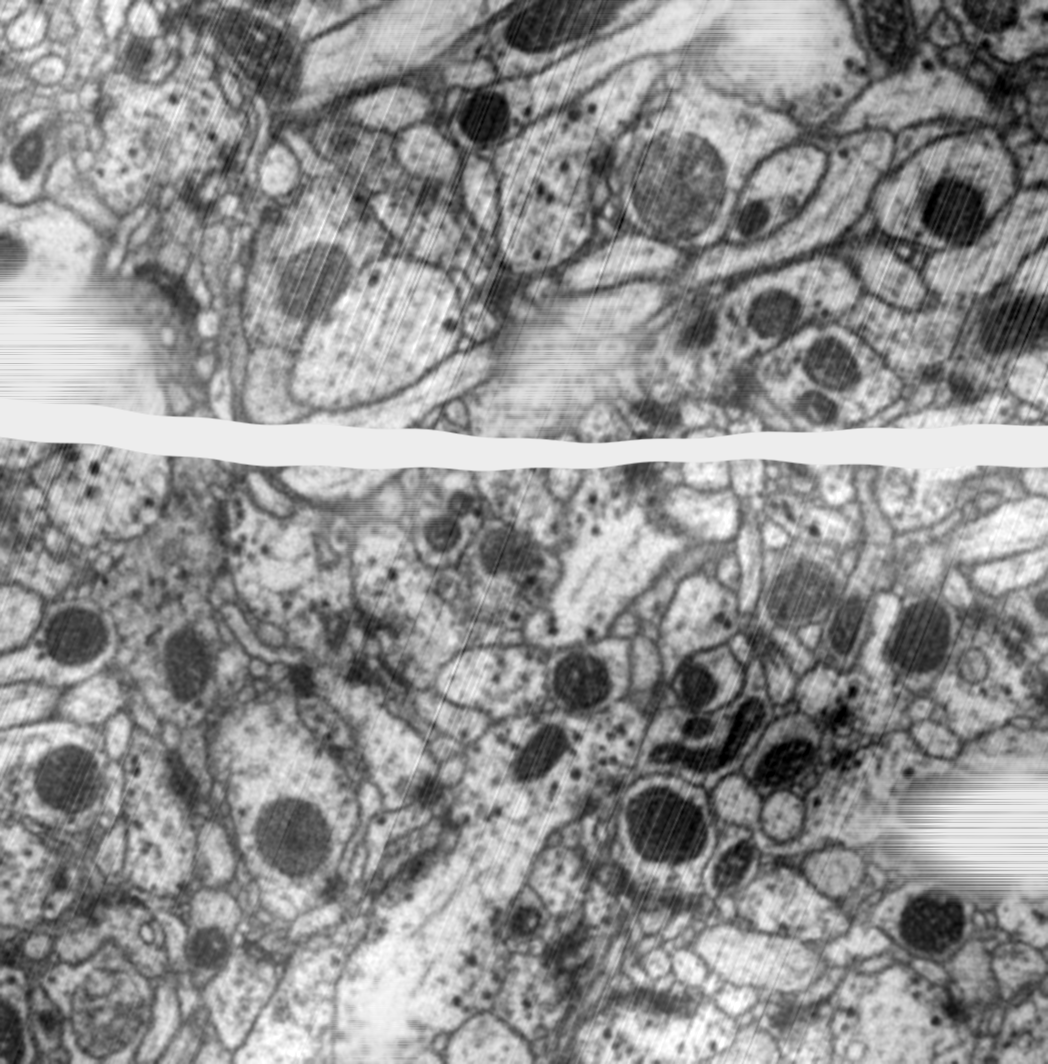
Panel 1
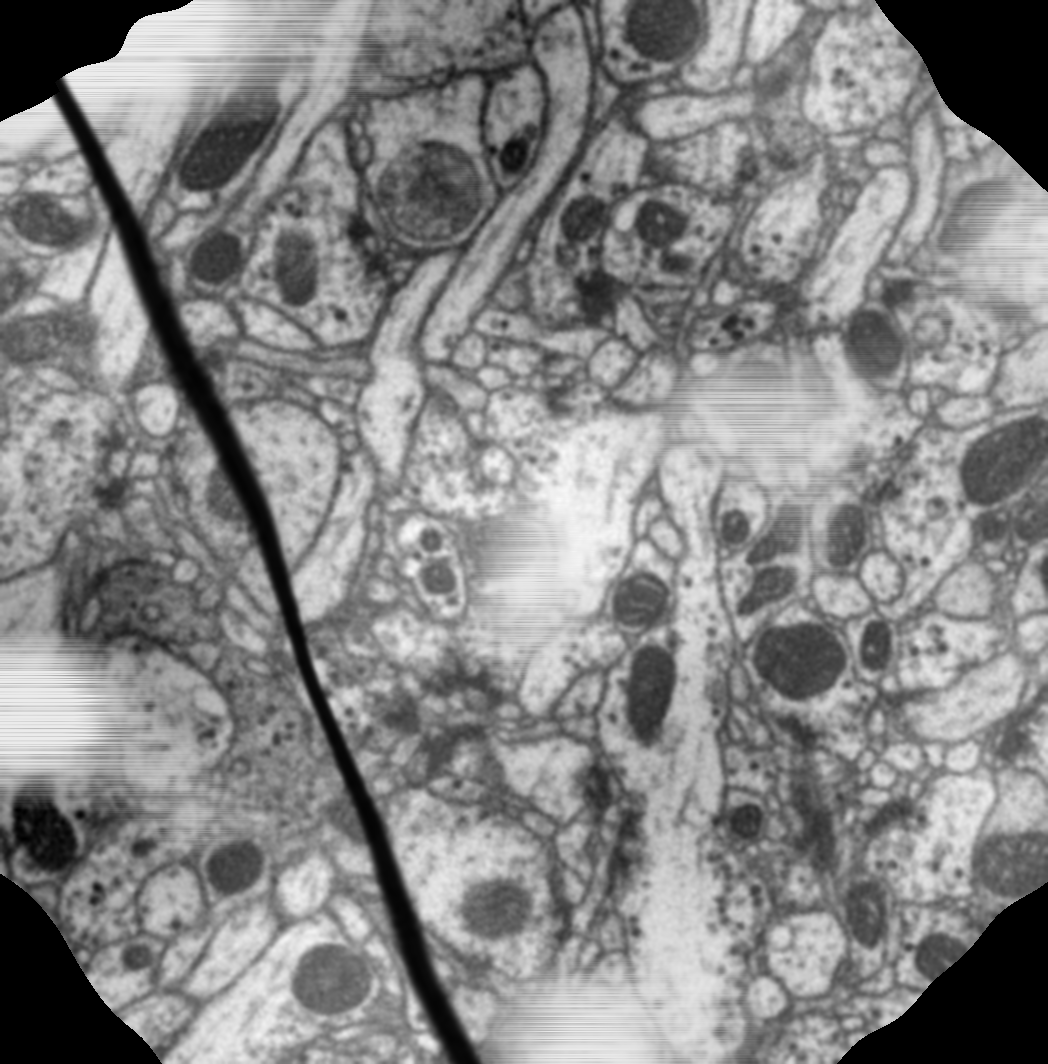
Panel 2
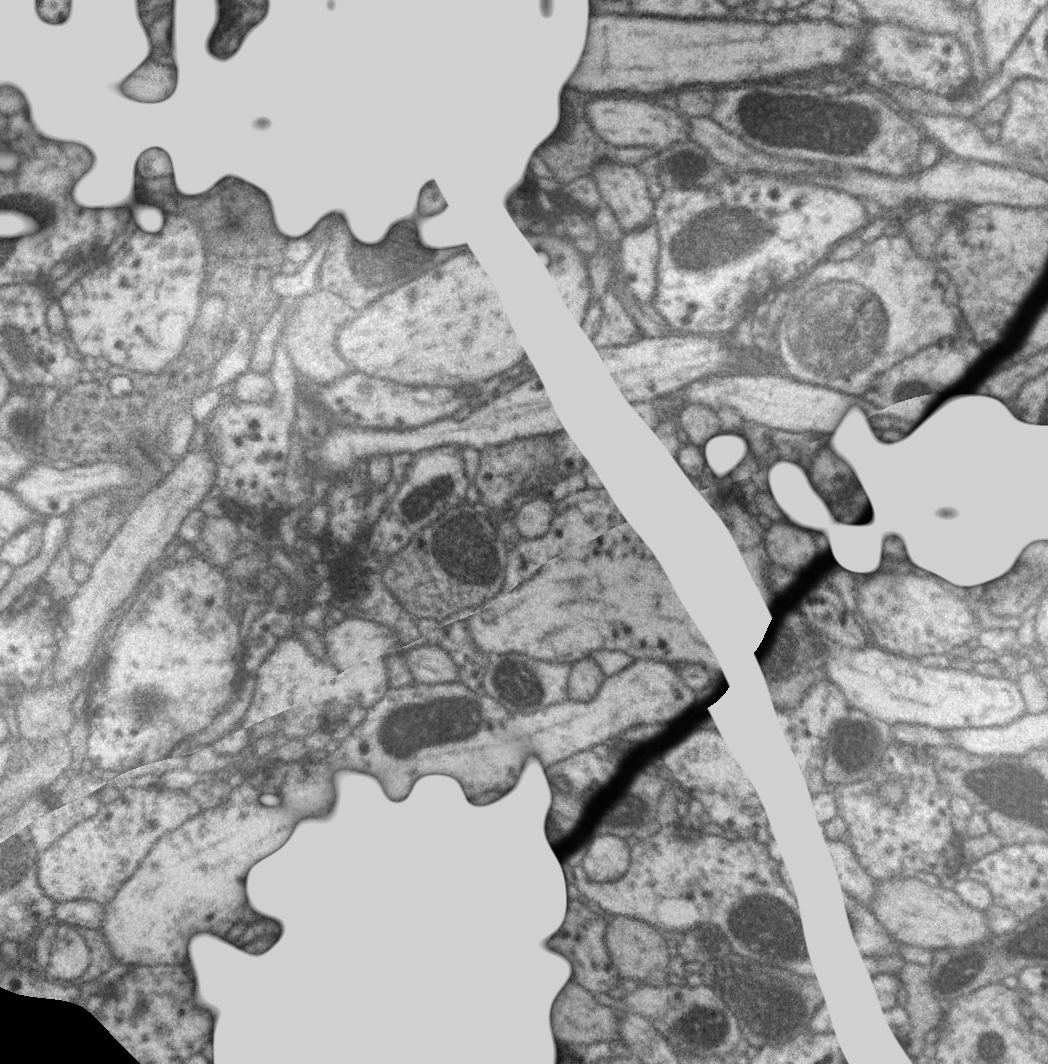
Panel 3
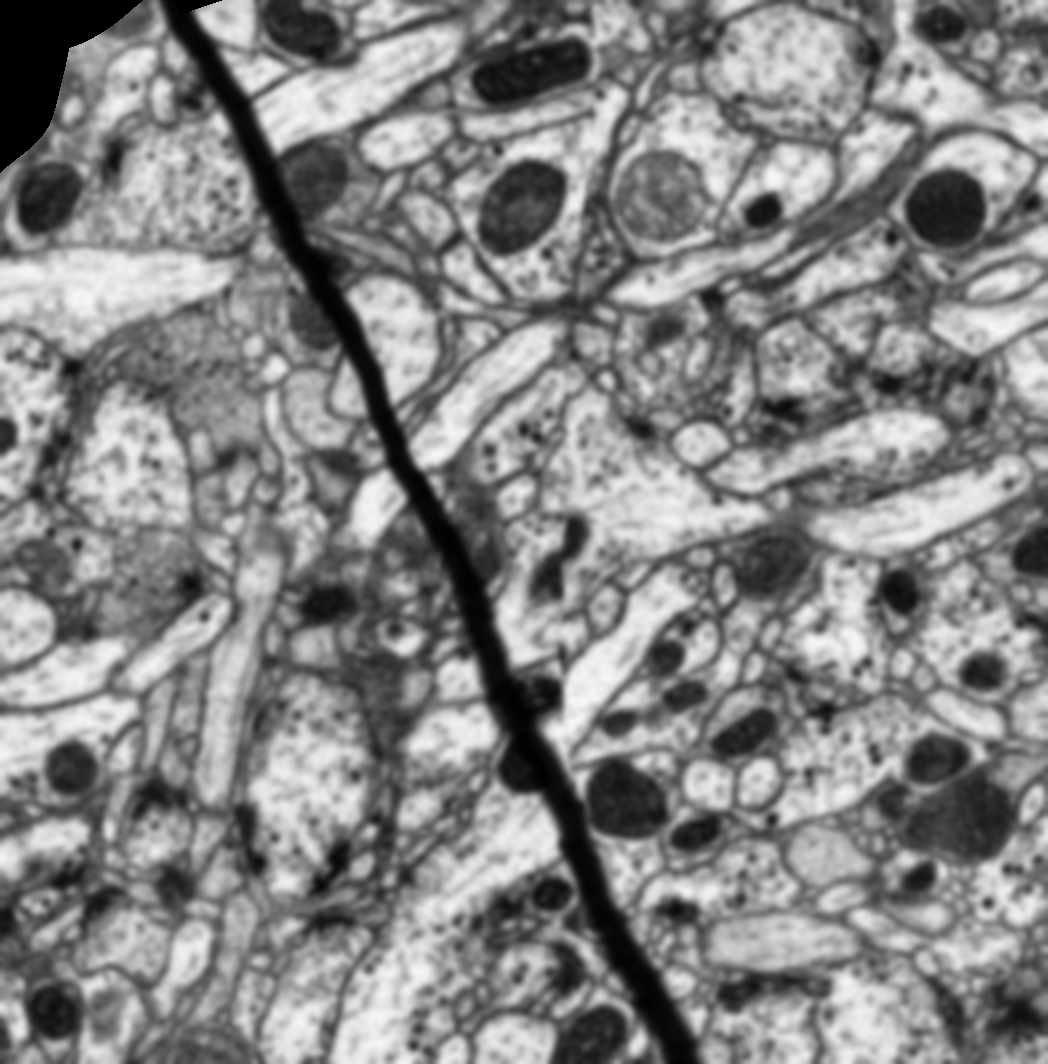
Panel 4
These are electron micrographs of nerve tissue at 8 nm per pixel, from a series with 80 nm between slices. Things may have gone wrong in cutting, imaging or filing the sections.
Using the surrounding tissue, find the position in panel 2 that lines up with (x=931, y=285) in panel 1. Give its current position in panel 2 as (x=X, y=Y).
(x=693, y=97)

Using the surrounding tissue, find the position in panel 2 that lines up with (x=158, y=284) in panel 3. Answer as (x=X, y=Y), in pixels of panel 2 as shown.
(x=158, y=698)

